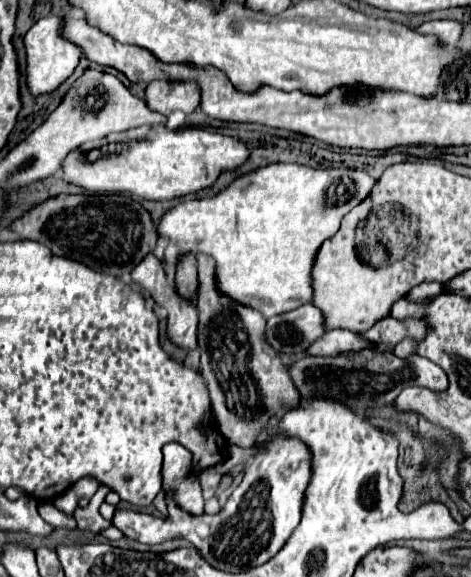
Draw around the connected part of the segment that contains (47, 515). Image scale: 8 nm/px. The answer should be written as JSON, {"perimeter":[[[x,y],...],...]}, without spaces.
{"perimeter":[[[41,503],[38,505],[41,517],[54,527],[75,529],[77,527],[74,516],[66,515],[59,511],[52,503]]]}

